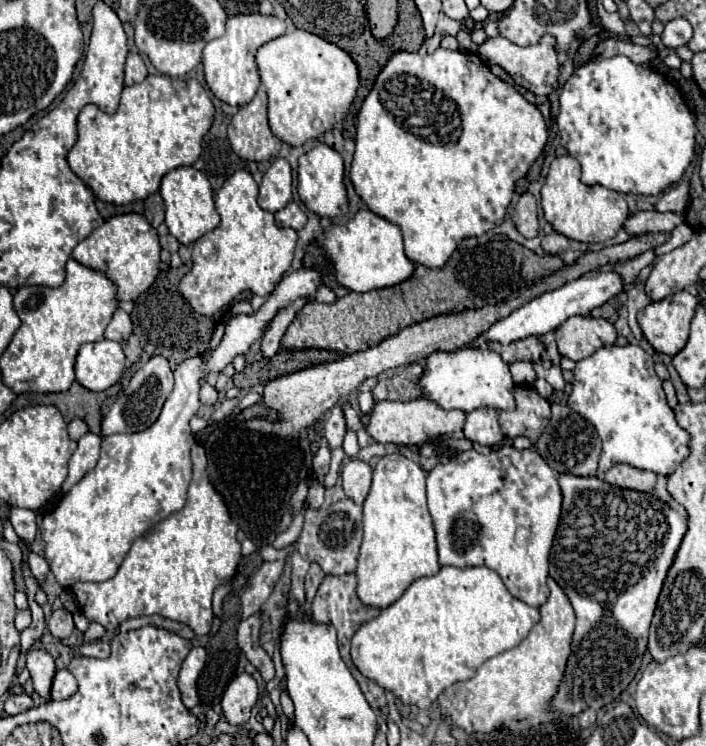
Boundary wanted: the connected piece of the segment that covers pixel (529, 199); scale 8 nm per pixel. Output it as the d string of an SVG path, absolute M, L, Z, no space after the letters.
M530 192L520 194L512 220L524 238L538 236L538 218L536 218L536 198Z

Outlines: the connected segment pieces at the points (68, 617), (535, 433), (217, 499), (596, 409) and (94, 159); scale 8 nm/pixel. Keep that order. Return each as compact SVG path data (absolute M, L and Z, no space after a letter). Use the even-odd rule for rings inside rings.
M64 608L54 610L52 616L50 616L50 620L48 620L48 630L52 632L52 636L56 636L60 640L68 638L72 634L72 630L74 630L72 614L68 610L64 610Z
M518 386L514 396L516 410L500 412L500 428L508 438L526 436L536 442L550 422L550 404L532 386Z
M200 444L192 446L192 462L194 474L184 508L138 538L112 580L76 582L72 586L82 614L90 622L102 624L106 632L114 632L128 618L152 614L188 624L196 636L210 632L214 618L212 592L216 586L236 576L242 554L236 540L238 526L230 520L222 496L214 492L206 476L206 456Z
M640 346L600 348L592 356L580 360L574 368L574 388L568 396L568 406L592 422L602 440L596 472L600 480L614 464L628 464L670 476L676 466L690 456L690 434L678 426L666 402L662 380L654 372L654 360Z
M150 74L140 84L124 86L120 106L114 114L102 112L96 104L86 104L78 114L78 142L68 154L68 164L76 176L80 176L94 194L112 204L128 204L144 200L158 192L160 180L166 172L178 166L192 166L202 154L202 138L214 122L214 104L204 86L194 80L176 80L164 74Z

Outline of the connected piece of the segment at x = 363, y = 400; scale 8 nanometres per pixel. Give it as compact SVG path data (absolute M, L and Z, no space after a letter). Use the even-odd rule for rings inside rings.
M358 392L358 408L360 408L360 414L370 414L374 410L374 398L372 398L372 392Z

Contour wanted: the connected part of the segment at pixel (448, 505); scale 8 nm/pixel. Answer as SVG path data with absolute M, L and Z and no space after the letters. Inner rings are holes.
M502 446L492 450L488 456L478 454L476 450L466 450L428 472L426 496L436 530L438 560L442 566L486 566L500 574L510 594L522 602L536 608L546 602L546 596L550 594L546 586L548 556L560 520L562 494L558 488L558 472L544 462L536 448L516 450L514 446Z

